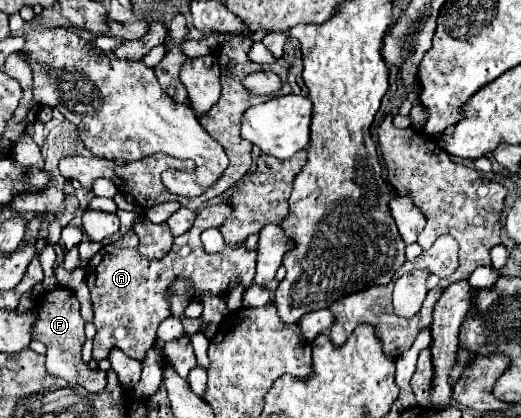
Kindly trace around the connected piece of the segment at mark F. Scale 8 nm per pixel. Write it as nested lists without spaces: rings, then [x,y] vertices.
[[[56,287],[54,291],[46,291],[36,301],[38,319],[32,327],[32,339],[42,341],[48,349],[48,373],[62,377],[74,385],[82,385],[90,393],[100,393],[106,387],[106,373],[98,369],[90,369],[88,363],[82,361],[82,345],[84,345],[84,319],[78,311],[76,295],[68,287]]]

